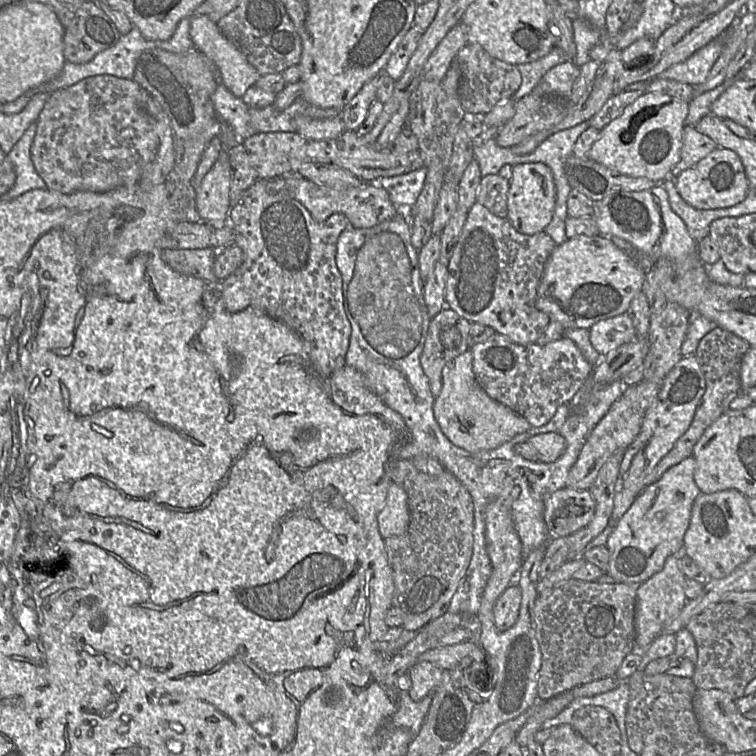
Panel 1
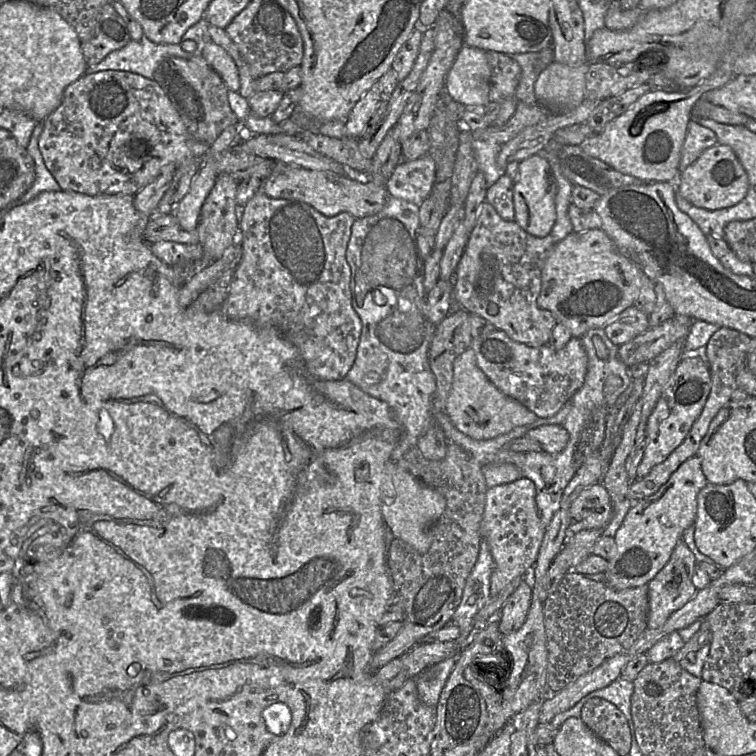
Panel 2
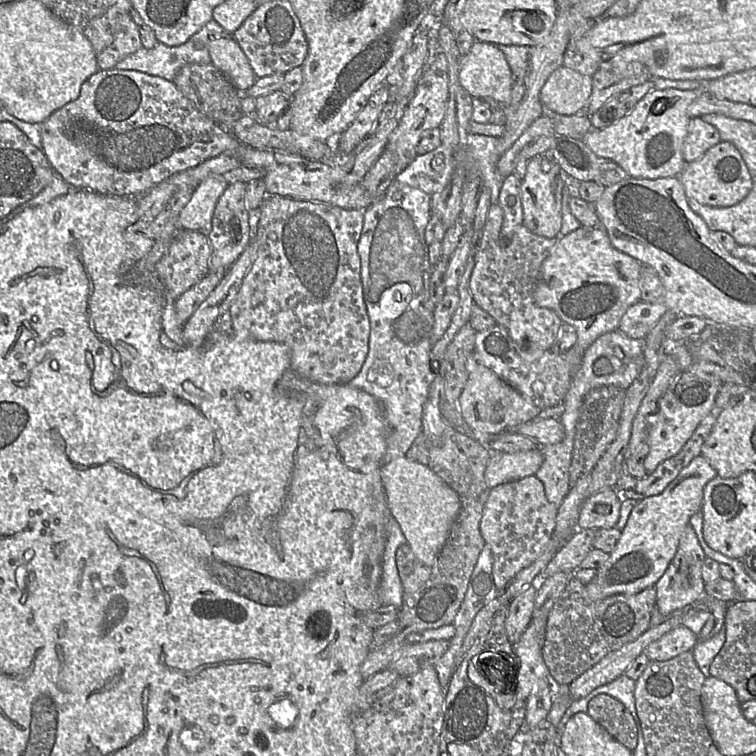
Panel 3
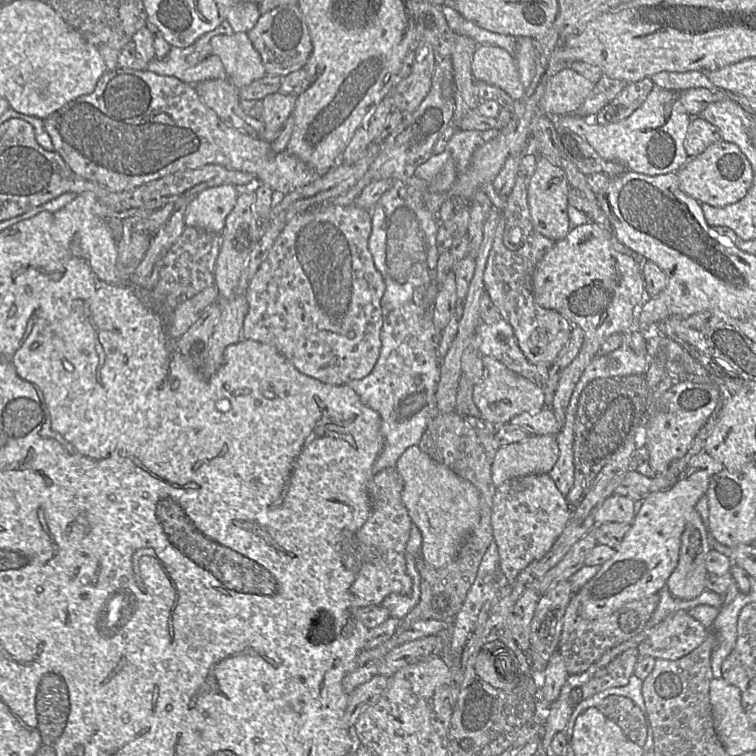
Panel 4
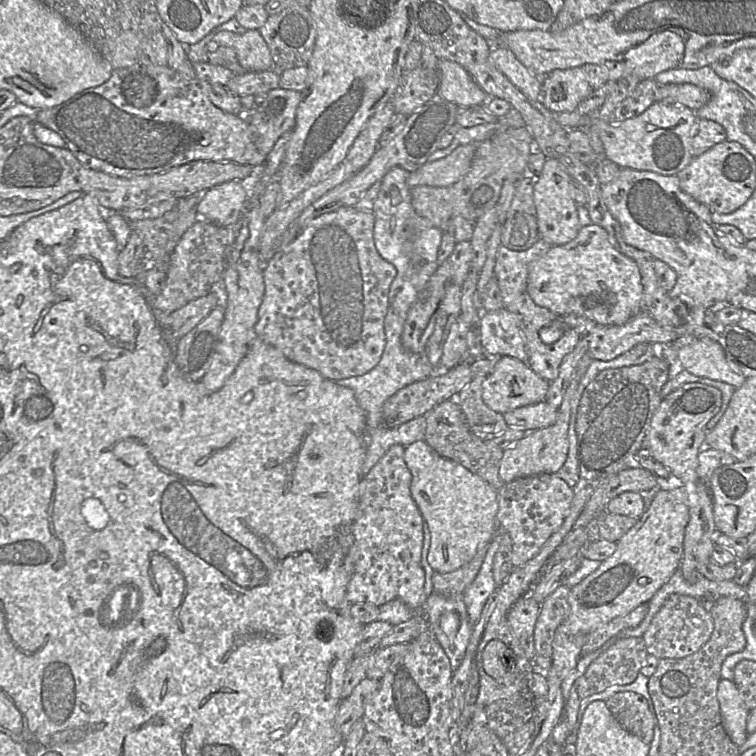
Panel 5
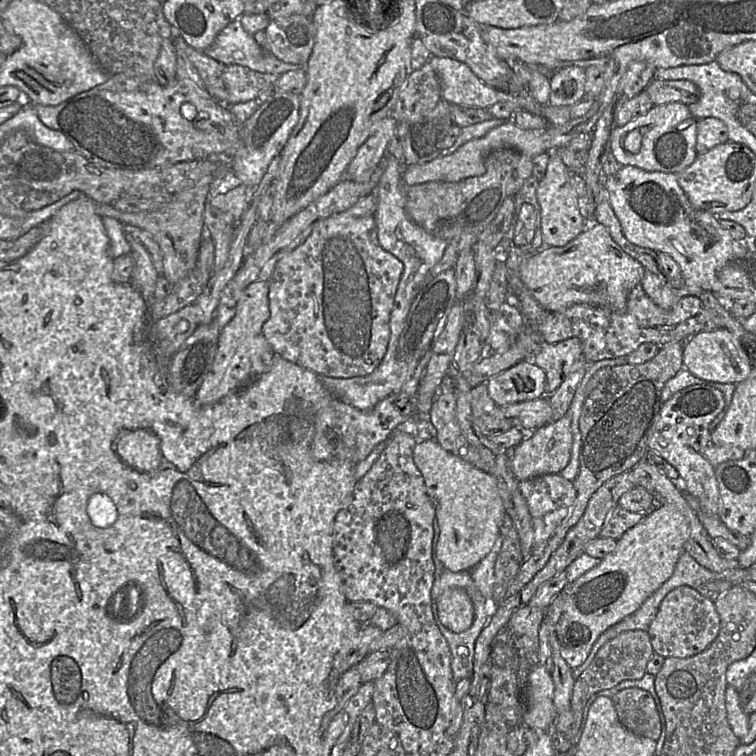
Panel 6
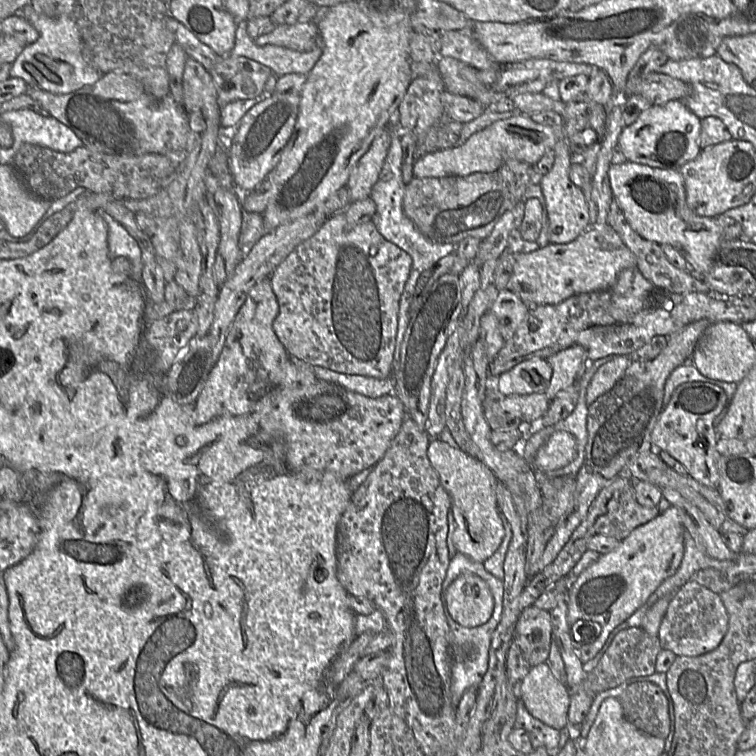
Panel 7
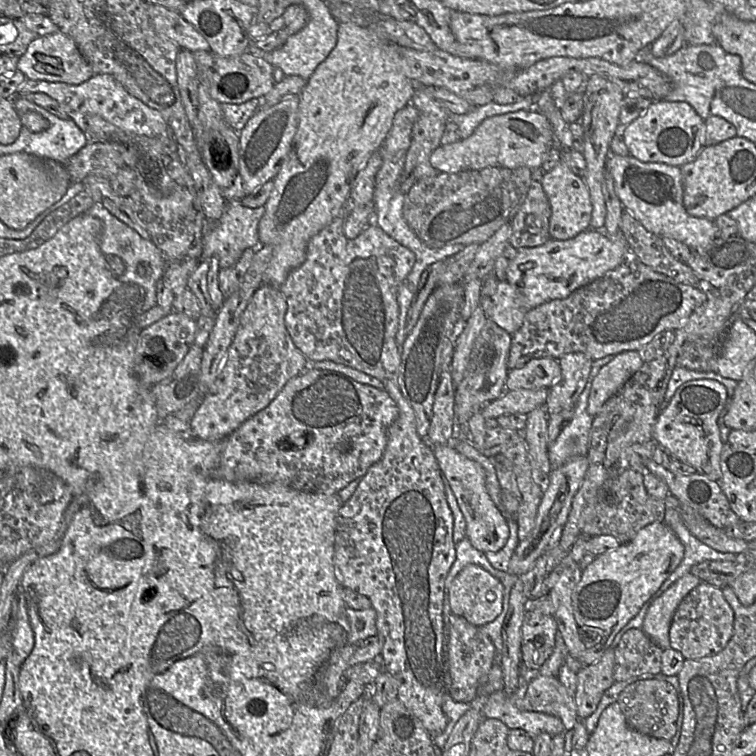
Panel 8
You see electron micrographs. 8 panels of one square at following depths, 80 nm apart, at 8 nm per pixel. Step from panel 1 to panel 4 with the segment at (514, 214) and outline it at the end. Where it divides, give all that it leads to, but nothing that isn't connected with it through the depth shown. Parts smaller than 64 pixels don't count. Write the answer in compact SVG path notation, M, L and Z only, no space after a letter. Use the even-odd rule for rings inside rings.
M538 157L534 174L528 180L528 205L533 228L541 235L558 242L572 229L568 217L569 186L564 171L545 157Z

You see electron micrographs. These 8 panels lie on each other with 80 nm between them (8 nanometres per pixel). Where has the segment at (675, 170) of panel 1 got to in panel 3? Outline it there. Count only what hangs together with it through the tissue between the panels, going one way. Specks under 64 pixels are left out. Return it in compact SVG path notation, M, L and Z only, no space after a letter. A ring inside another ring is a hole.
M701 117L689 121L688 132L683 142L683 159L685 163L699 159L709 148L721 141L719 131Z

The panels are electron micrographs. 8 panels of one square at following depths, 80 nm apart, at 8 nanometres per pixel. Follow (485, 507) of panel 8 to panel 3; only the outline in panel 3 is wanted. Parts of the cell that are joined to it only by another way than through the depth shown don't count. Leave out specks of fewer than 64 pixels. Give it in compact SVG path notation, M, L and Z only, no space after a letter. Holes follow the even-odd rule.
M405 455L382 464L381 478L387 506L406 543L422 563L432 566L459 514L458 494L429 467L409 460Z

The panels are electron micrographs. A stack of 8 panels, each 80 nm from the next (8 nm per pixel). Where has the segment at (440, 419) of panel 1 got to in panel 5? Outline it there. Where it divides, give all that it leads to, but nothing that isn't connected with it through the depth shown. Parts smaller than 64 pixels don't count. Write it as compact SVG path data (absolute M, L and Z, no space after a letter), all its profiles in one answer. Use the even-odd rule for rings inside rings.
M500 356L496 358L493 372L482 383L482 399L493 411L505 414L522 406L546 400L550 382L537 375L527 362L516 358Z

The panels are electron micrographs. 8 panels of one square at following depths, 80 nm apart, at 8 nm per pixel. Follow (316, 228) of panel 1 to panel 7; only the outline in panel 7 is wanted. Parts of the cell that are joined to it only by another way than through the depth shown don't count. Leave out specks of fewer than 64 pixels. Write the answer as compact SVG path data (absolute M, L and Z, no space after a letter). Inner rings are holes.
M340 211L328 218L311 238L296 247L270 276L272 288L279 304L279 313L273 322L273 330L294 361L328 368L344 374L379 379L390 377L393 375L393 354L398 326L399 300L409 276L411 265L411 256L397 245L387 241L377 230L373 220L350 227L345 212Z

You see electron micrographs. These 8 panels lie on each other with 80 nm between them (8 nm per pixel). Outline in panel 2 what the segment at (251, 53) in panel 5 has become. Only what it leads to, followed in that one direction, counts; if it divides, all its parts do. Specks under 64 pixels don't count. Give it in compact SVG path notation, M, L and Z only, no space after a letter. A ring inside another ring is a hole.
M210 41L203 48L202 56L208 65L220 75L227 88L238 92L240 88L238 68L228 52L223 47Z

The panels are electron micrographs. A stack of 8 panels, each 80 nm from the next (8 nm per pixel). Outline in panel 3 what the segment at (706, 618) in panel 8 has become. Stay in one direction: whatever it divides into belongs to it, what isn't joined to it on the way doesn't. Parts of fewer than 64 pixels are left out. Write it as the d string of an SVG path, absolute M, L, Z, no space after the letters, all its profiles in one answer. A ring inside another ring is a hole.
M679 625L650 643L643 652L652 661L666 661L684 652L692 651L697 643L697 634L688 627Z

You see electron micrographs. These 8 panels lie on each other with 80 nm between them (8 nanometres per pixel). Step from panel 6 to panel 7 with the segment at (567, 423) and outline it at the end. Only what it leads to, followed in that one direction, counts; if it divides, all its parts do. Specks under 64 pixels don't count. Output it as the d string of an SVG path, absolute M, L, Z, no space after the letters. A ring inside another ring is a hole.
M555 431L537 450L531 466L537 473L547 474L568 465L575 456L575 437L567 431Z

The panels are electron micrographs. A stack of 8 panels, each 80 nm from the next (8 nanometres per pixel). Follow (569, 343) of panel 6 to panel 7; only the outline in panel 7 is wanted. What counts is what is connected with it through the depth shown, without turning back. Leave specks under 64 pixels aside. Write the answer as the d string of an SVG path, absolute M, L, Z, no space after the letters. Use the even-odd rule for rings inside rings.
M581 345L570 346L546 360L552 367L552 377L544 392L550 401L558 392L577 384L590 362L586 350Z

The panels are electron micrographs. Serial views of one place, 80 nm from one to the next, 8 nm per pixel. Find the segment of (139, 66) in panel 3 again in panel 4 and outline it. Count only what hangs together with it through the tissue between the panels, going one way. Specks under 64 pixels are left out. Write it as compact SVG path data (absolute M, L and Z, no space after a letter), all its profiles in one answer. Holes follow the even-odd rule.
M225 20L187 47L171 46L164 58L154 58L145 69L160 75L174 76L193 85L210 79L227 79L221 59L212 54L210 41L214 36L232 33L232 27Z

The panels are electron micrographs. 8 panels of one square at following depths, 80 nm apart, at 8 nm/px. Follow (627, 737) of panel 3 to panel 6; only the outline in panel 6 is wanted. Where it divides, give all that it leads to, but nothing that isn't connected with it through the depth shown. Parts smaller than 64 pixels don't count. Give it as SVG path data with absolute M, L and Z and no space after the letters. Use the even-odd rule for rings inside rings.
M638 687L626 688L612 698L619 722L634 734L657 740L662 722L651 693Z

